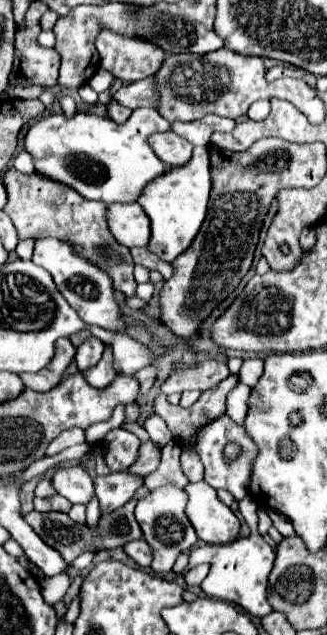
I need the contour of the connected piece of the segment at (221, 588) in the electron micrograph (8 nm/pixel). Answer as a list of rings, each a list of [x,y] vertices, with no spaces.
[[[247,496],[239,501],[239,511],[250,528],[249,537],[239,537],[227,545],[201,545],[191,549],[191,559],[189,565],[183,573],[185,575],[189,569],[201,565],[201,563],[209,563],[211,571],[209,575],[203,579],[201,589],[203,593],[207,593],[209,597],[217,597],[221,601],[233,603],[243,607],[249,615],[255,617],[265,617],[269,615],[273,609],[267,603],[267,575],[273,567],[275,561],[275,551],[273,547],[265,541],[265,537],[261,537],[258,533],[258,505],[255,499]]]

